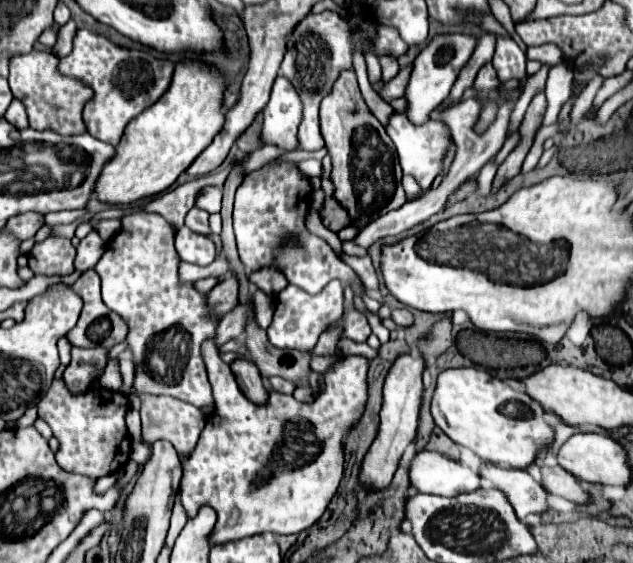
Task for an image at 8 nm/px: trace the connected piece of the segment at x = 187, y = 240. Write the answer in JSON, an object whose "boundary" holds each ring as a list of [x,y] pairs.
{"boundary":[[[182,226],[176,234],[176,250],[184,262],[196,266],[208,266],[216,258],[216,246],[210,238],[202,234],[194,234],[190,228]]]}

